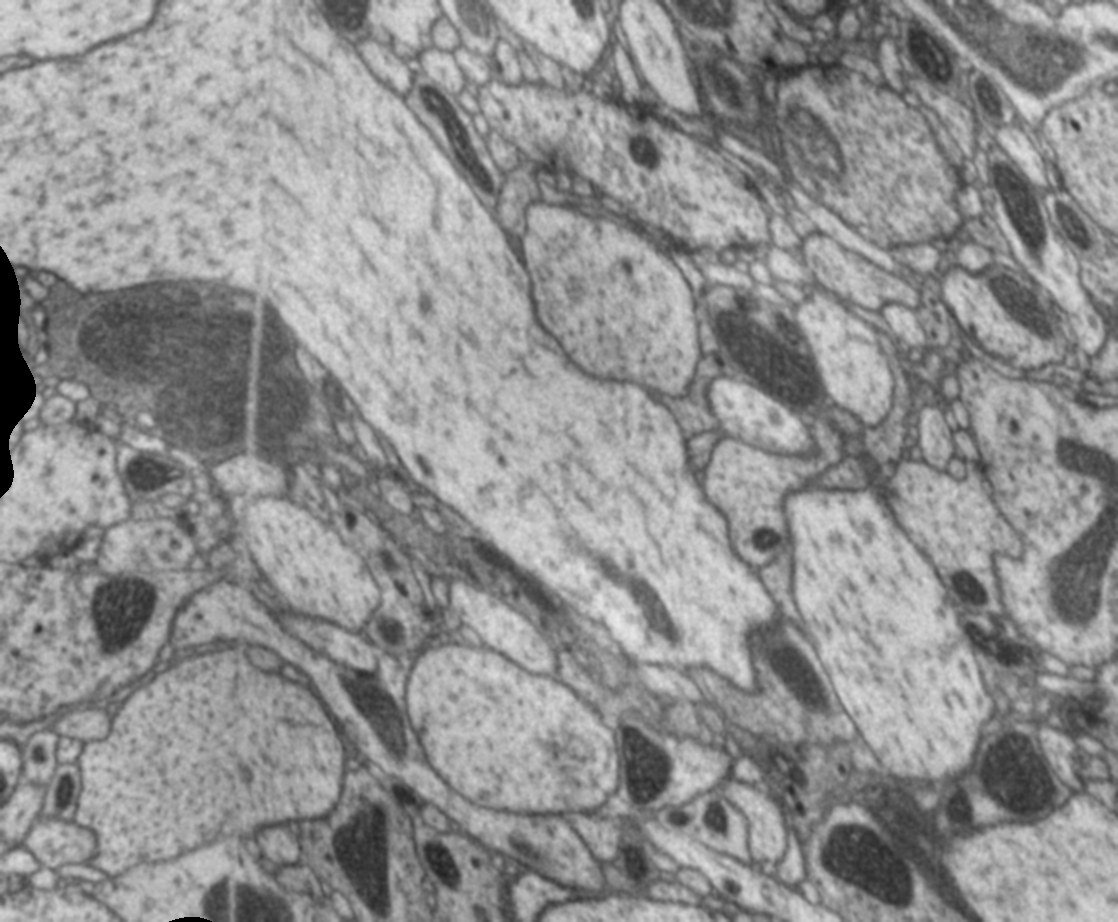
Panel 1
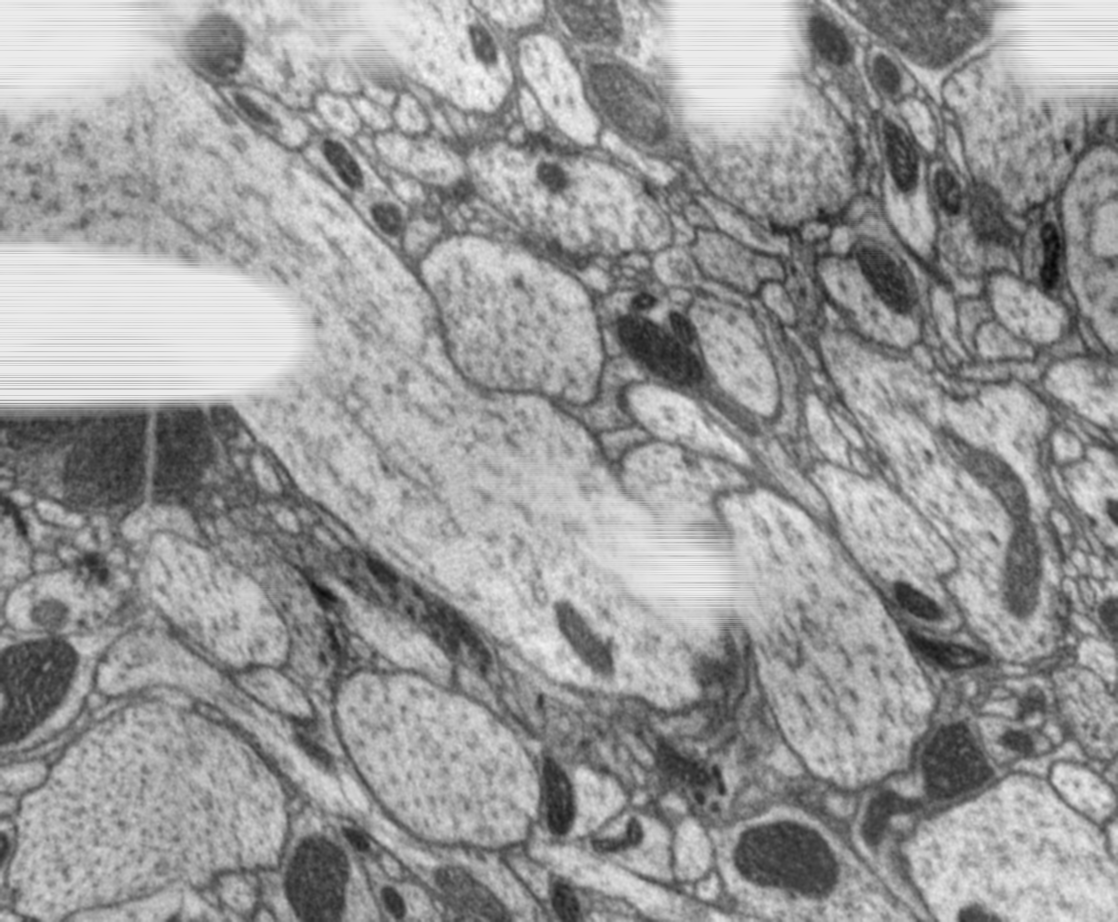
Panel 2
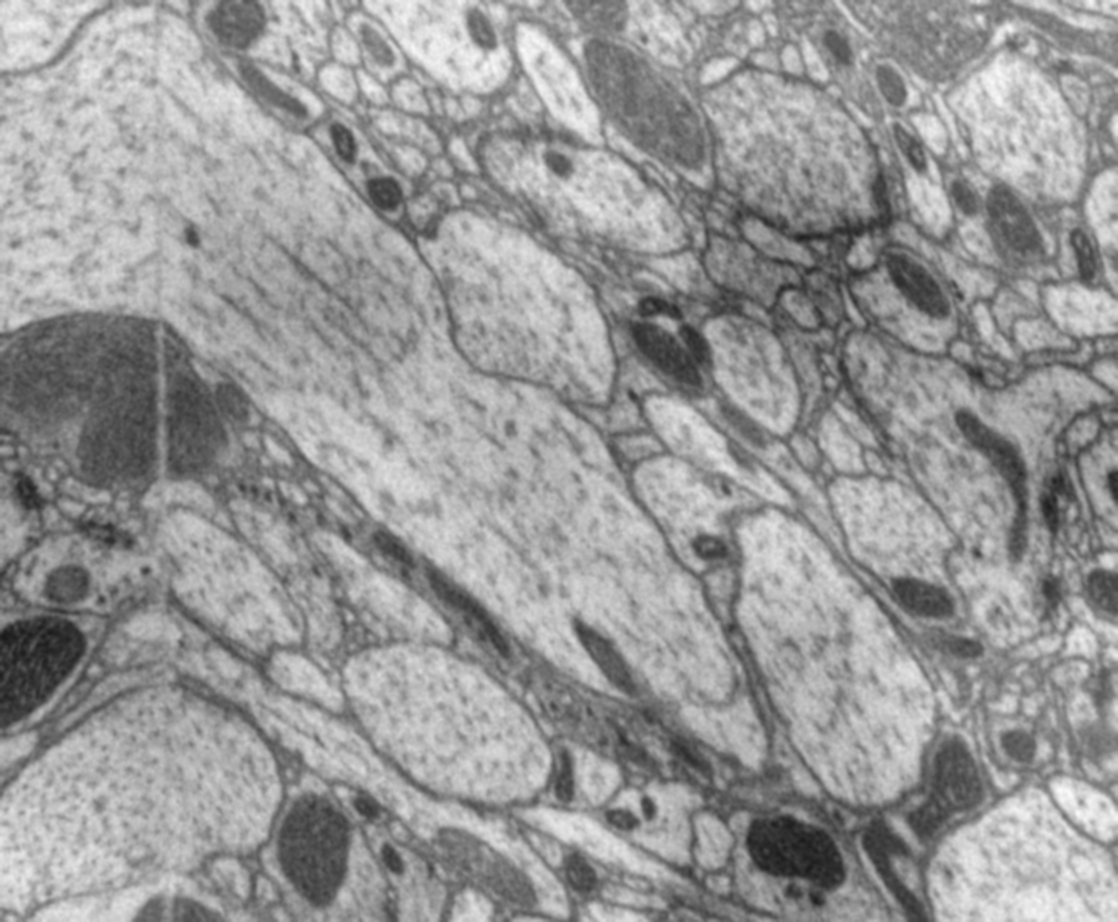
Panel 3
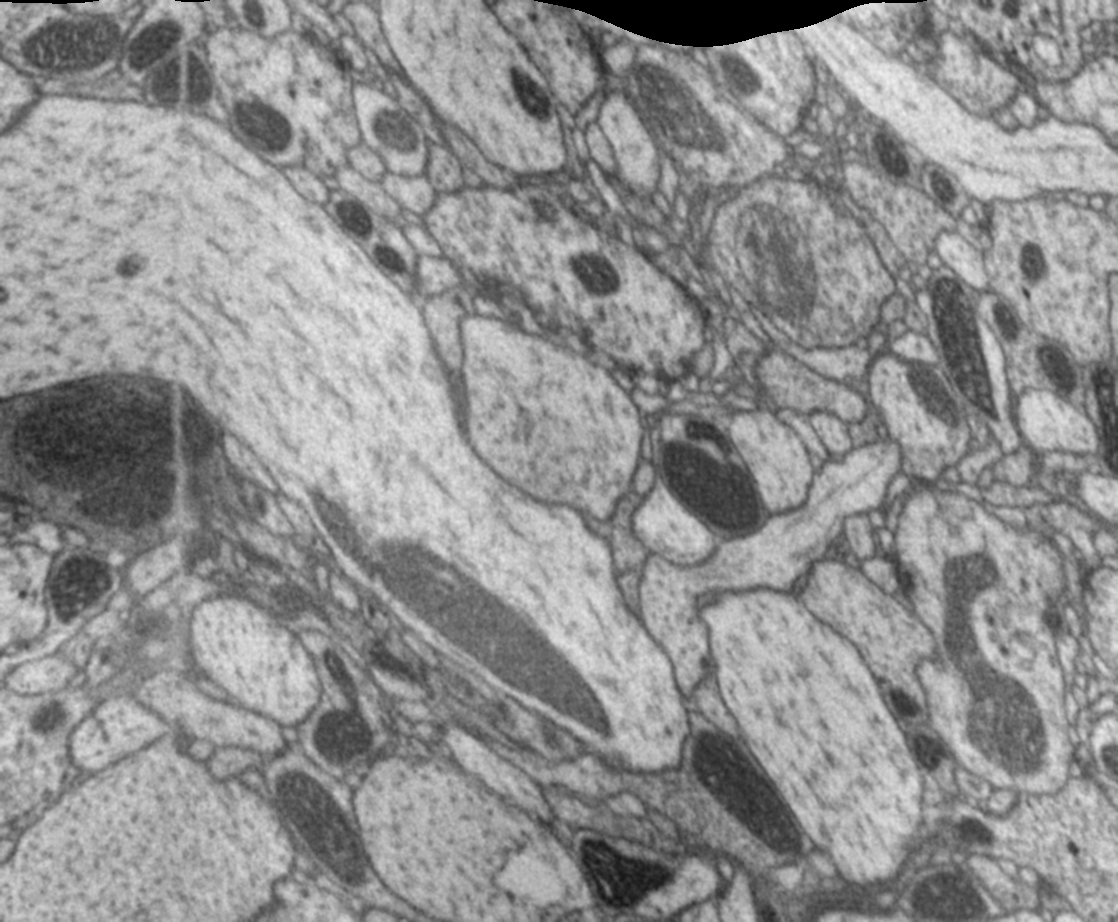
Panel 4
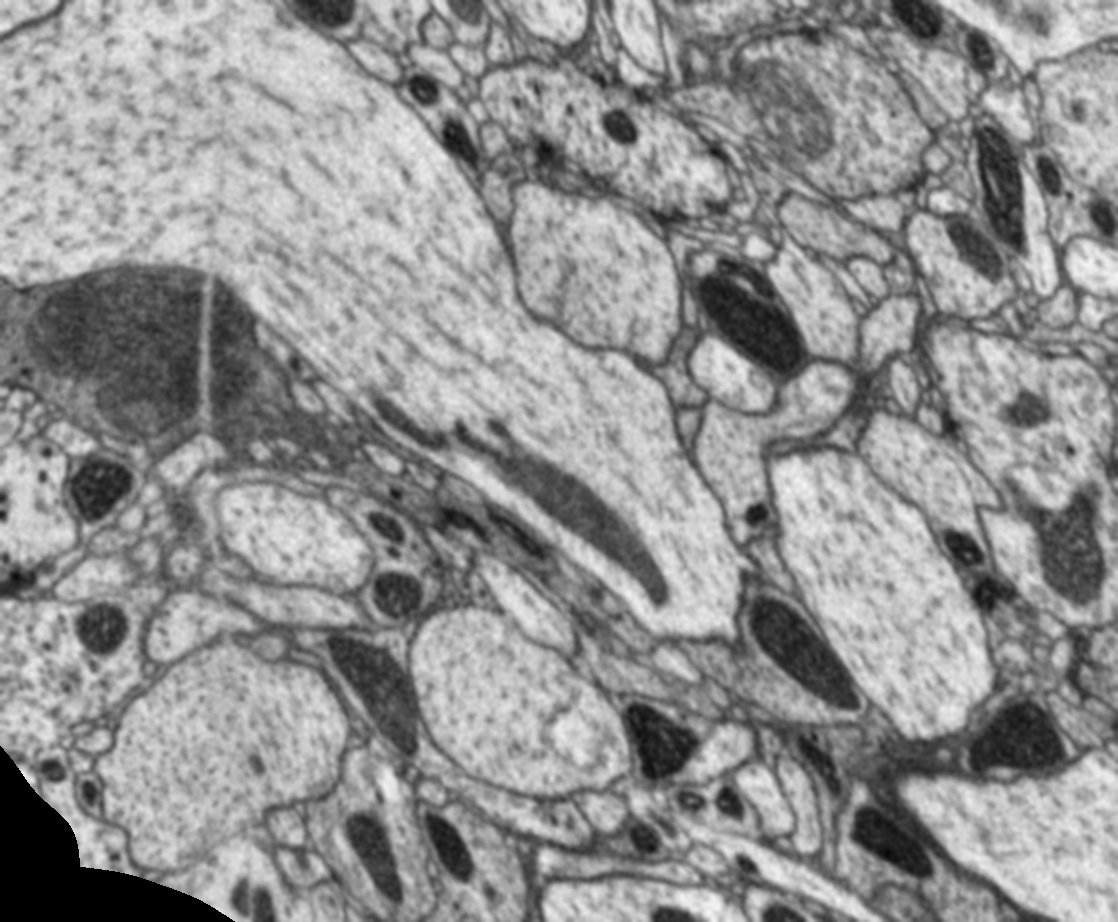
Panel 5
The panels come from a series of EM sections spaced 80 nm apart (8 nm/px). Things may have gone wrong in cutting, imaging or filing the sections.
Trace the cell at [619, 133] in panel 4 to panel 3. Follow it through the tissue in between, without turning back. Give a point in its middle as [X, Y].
[557, 77]

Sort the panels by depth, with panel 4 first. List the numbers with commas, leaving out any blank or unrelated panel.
4, 5, 1, 2, 3

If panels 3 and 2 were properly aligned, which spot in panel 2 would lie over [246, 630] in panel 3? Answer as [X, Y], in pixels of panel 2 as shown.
[236, 653]

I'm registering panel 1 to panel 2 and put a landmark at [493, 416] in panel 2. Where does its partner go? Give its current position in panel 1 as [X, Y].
[593, 400]

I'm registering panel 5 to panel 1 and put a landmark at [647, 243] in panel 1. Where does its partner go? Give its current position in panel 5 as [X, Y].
[625, 210]

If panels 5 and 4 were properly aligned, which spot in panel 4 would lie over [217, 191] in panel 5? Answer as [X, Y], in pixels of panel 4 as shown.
[175, 302]

